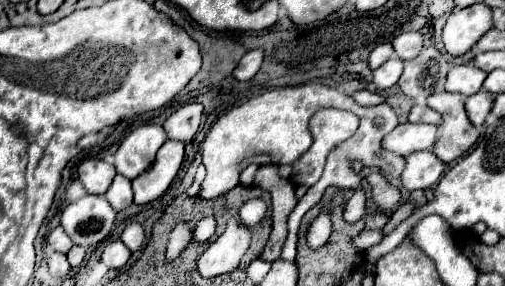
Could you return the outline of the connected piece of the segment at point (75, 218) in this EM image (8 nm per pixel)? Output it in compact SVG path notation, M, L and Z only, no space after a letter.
M84 195L66 205L62 211L62 227L76 245L88 247L104 241L114 225L116 211L104 195Z

